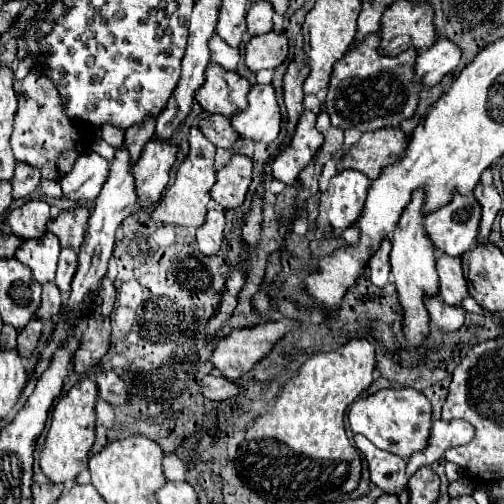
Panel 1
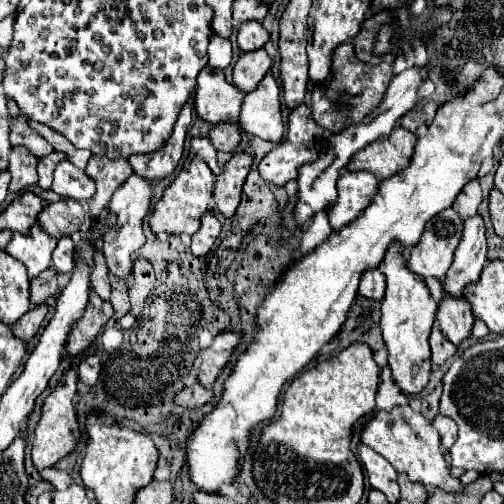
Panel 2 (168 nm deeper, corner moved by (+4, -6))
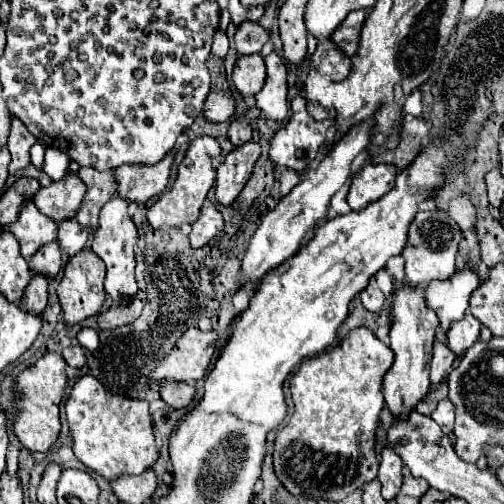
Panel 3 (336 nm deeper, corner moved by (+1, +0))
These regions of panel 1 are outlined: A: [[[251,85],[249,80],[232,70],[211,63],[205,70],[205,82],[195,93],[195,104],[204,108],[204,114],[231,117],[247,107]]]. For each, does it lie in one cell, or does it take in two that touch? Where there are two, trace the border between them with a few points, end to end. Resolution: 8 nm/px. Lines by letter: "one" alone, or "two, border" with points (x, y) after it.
A: one

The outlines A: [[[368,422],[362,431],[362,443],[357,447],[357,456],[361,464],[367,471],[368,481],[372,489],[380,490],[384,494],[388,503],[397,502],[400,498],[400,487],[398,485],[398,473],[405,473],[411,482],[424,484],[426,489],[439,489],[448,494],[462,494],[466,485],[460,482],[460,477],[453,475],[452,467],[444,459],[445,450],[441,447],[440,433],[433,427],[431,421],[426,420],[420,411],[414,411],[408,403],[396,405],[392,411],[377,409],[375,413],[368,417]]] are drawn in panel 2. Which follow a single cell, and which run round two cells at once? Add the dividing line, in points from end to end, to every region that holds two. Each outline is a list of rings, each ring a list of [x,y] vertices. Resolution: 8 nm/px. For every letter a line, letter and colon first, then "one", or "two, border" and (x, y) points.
A: two, border (362, 443), (377, 451), (398, 472)

